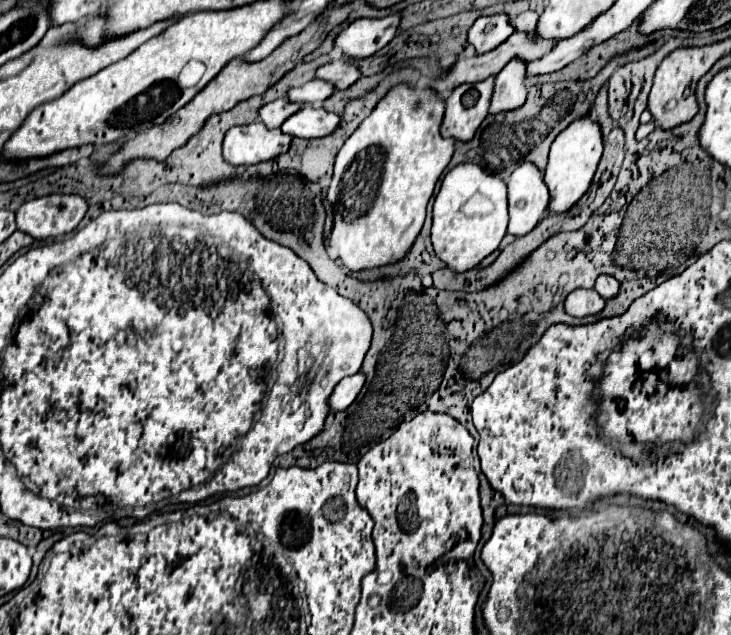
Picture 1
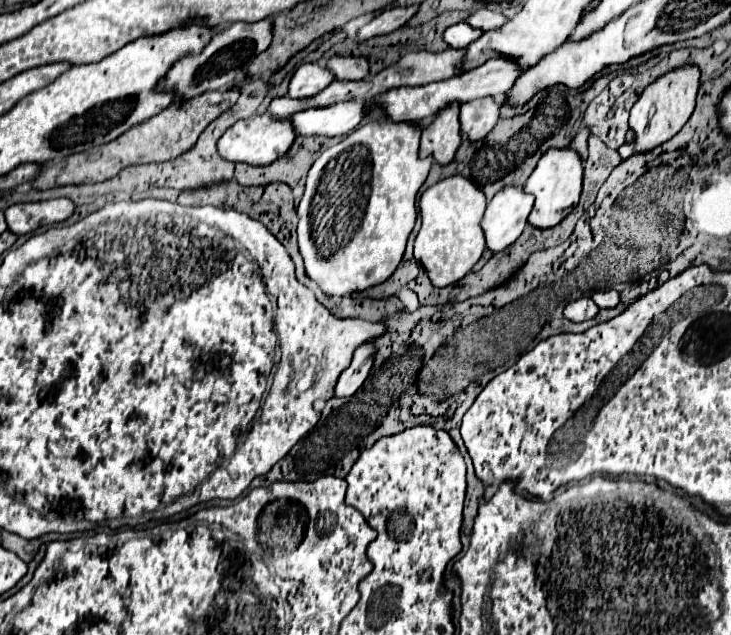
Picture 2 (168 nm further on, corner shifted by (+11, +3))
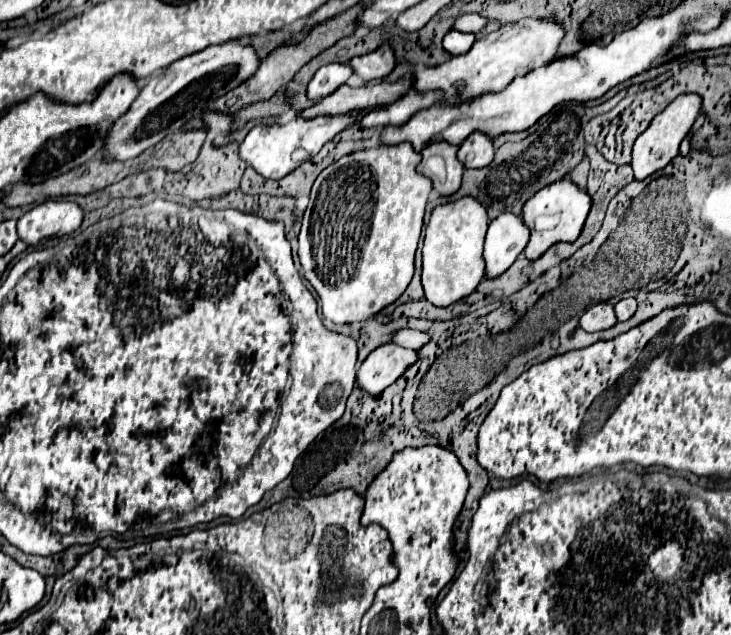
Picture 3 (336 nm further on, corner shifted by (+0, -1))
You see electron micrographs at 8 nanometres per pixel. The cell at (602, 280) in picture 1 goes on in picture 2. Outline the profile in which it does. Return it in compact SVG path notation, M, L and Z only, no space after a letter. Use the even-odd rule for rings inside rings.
M599 291L599 293L593 293L593 301L601 309L613 309L619 303L619 293L617 291Z

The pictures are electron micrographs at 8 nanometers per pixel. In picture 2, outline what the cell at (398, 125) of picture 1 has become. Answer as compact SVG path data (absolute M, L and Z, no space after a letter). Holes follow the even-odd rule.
M379 119L379 121L367 123L365 127L359 127L359 129L351 131L337 145L327 147L317 157L317 161L311 165L311 169L307 173L307 181L305 181L305 193L303 193L303 197L299 201L299 207L297 207L297 217L299 217L297 239L299 239L299 253L301 253L303 265L305 265L305 275L309 279L313 279L321 287L321 291L325 295L345 297L345 295L351 295L351 293L361 293L361 291L365 291L369 287L375 287L379 283L385 283L393 275L393 271L397 269L397 265L401 263L401 257L403 257L403 251L405 251L405 245L407 245L407 237L409 237L409 233L411 233L411 229L415 225L415 219L417 219L415 199L417 199L419 187L425 183L427 173L429 173L429 169L433 165L433 159L431 157L427 161L419 161L419 157L417 157L419 137L421 137L421 127L417 127L413 123L393 123L393 121L387 121L387 119Z

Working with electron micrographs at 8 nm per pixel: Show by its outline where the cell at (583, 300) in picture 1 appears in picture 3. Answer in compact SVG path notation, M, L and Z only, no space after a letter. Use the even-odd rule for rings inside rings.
M598 303L594 307L590 307L582 317L580 317L580 327L588 333L594 331L602 331L608 329L616 323L616 315L614 315L614 307L610 303Z

